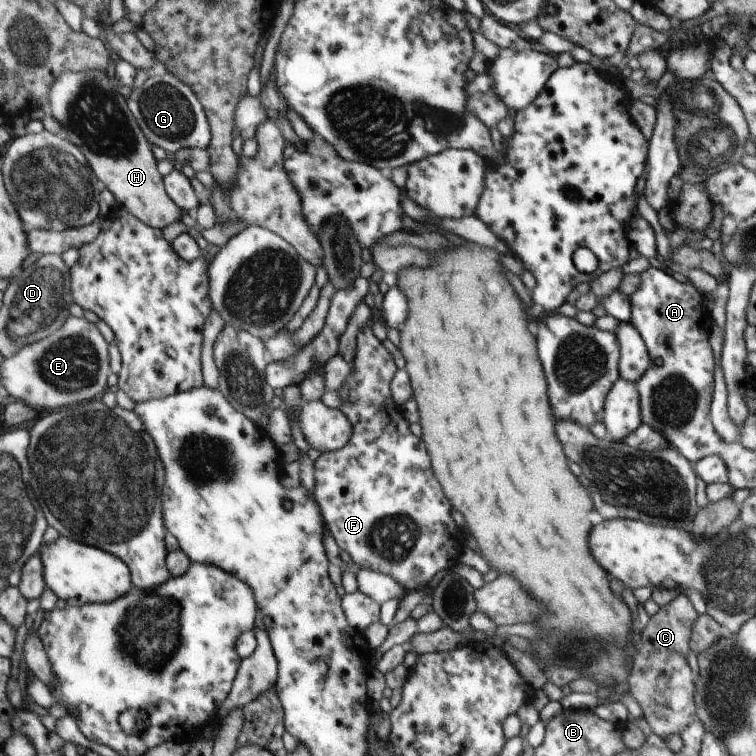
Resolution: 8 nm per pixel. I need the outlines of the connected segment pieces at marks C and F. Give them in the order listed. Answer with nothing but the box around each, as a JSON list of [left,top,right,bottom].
[[626,594,697,739],[312,326,459,592]]

